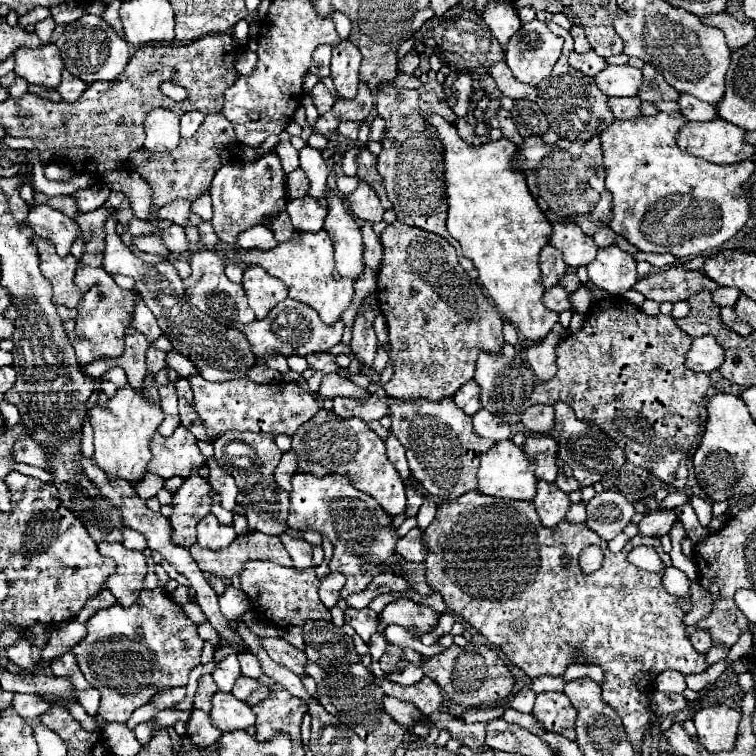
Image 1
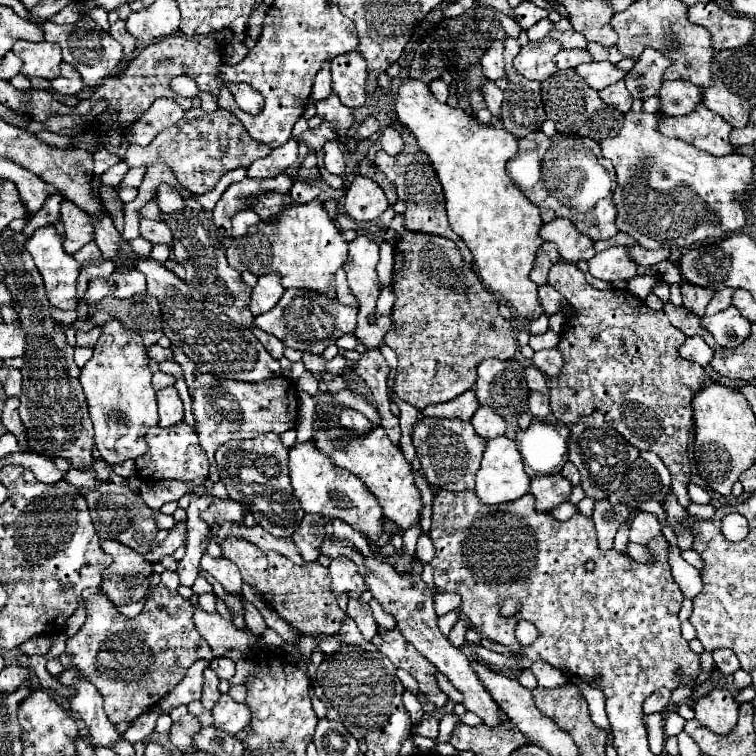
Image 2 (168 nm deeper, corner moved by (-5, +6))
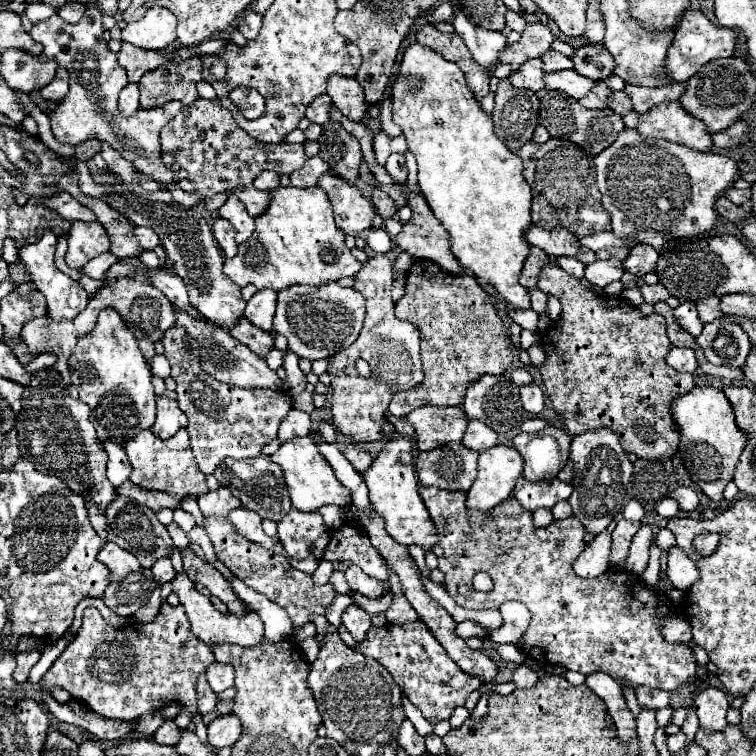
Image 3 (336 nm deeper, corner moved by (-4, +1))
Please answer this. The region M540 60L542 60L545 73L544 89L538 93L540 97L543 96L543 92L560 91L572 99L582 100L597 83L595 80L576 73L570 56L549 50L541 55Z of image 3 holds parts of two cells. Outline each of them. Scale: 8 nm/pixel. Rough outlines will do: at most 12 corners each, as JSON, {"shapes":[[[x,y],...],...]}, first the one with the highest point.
{"shapes":[[[546,51],[541,55],[545,74],[570,70],[570,56]],[[573,69],[546,73],[544,89],[582,100],[597,83]]]}

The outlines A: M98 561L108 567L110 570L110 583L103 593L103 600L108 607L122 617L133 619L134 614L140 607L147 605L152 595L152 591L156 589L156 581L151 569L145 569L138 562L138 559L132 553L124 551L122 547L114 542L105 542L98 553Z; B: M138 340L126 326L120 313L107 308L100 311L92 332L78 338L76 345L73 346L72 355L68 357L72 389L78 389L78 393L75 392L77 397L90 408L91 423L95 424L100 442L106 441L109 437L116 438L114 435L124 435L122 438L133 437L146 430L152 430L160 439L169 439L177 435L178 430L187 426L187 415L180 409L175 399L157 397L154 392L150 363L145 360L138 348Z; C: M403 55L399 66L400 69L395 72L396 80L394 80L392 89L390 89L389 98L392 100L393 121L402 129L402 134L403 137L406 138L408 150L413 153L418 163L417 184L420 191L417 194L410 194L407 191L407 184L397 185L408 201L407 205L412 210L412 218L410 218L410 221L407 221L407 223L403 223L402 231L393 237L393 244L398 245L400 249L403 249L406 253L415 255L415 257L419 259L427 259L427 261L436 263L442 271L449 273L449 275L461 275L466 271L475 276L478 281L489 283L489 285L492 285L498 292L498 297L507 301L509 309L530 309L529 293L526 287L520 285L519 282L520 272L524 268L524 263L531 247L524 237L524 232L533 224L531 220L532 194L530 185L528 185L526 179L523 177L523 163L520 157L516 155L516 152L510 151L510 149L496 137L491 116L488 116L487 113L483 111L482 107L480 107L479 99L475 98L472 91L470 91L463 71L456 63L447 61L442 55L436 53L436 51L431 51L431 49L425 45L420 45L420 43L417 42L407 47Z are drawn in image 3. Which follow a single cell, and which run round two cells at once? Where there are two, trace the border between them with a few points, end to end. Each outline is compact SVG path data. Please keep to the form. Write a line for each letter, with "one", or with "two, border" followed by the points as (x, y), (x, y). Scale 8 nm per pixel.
A: one
B: two, border (158, 397), (155, 400), (156, 414), (151, 424), (151, 429)
C: two, border (419, 191), (435, 218), (447, 230), (449, 249), (464, 270)

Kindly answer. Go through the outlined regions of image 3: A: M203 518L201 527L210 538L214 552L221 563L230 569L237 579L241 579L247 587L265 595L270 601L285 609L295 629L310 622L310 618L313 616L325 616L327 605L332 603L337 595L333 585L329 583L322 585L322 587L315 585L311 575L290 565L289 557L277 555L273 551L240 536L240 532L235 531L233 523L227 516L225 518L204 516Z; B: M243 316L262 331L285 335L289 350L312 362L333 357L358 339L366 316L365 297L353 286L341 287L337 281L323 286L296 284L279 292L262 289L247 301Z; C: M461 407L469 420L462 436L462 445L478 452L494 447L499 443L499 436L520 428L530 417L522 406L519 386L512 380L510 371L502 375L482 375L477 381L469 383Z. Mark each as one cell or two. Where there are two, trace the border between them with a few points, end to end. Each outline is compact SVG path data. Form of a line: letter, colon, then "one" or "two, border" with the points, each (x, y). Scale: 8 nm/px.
A: one
B: two, border (277, 292), (272, 319), (274, 333)
C: two, border (469, 420), (480, 420), (499, 435)

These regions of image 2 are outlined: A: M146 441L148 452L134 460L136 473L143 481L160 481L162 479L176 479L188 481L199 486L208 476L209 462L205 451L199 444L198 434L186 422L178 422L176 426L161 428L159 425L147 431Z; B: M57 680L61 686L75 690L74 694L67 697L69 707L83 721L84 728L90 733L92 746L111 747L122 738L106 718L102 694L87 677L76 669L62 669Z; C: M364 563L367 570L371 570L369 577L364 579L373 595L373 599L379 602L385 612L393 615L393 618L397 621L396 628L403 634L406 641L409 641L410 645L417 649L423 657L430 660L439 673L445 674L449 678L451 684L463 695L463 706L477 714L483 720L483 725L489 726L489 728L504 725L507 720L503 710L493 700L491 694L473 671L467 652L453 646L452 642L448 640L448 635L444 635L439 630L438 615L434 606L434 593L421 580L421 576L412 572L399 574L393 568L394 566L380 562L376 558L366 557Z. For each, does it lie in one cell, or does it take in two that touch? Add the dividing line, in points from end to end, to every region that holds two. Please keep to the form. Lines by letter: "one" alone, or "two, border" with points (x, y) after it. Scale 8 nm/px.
A: one
B: one
C: one

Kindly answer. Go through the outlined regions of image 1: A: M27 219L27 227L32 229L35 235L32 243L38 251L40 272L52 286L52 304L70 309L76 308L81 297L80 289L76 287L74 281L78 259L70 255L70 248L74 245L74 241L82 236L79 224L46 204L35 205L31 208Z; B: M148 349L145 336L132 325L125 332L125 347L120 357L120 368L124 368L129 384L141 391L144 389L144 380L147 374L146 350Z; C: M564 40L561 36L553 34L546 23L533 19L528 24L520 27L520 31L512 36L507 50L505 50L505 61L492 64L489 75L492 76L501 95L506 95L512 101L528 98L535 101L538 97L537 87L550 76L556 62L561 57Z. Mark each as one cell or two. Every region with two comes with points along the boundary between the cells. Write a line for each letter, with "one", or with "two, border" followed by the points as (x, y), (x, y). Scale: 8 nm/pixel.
A: two, border (35, 236), (39, 235), (48, 239), (53, 244), (54, 250), (62, 257), (69, 255)
B: one
C: two, border (505, 61), (505, 64), (516, 79), (536, 87)

